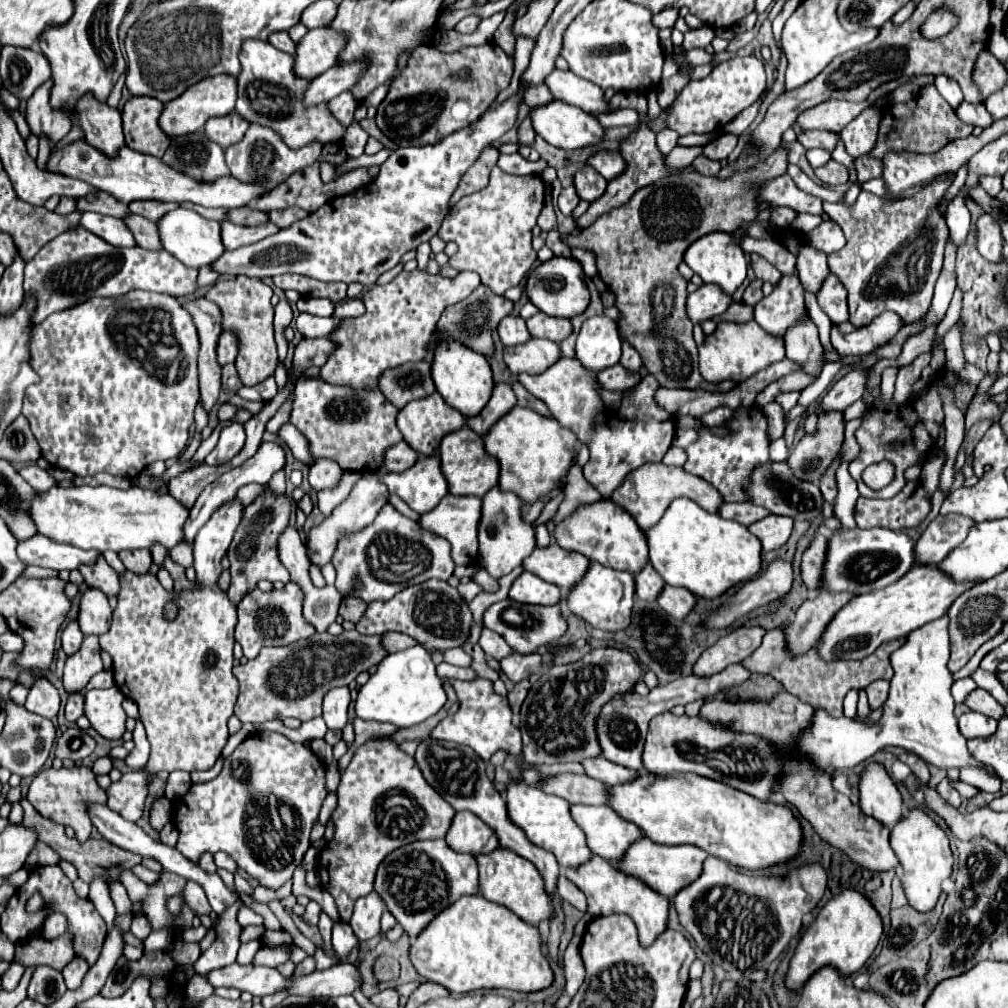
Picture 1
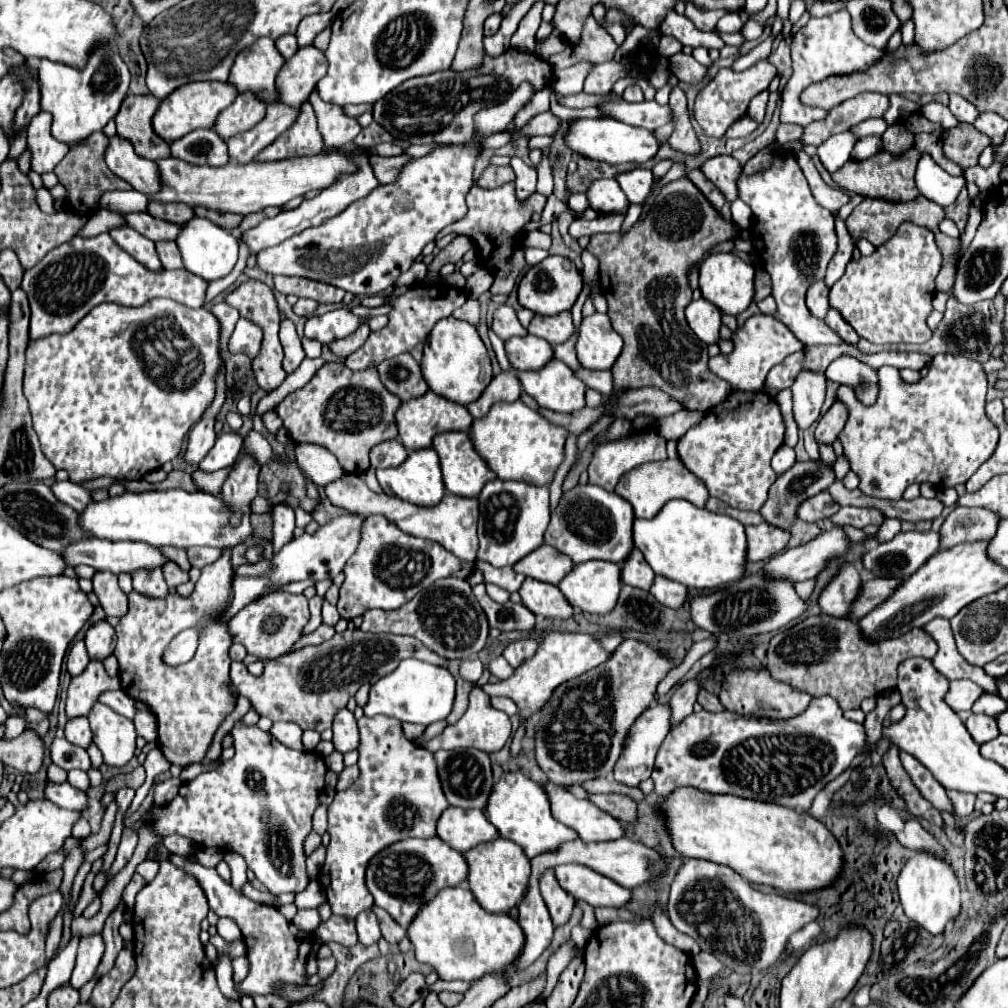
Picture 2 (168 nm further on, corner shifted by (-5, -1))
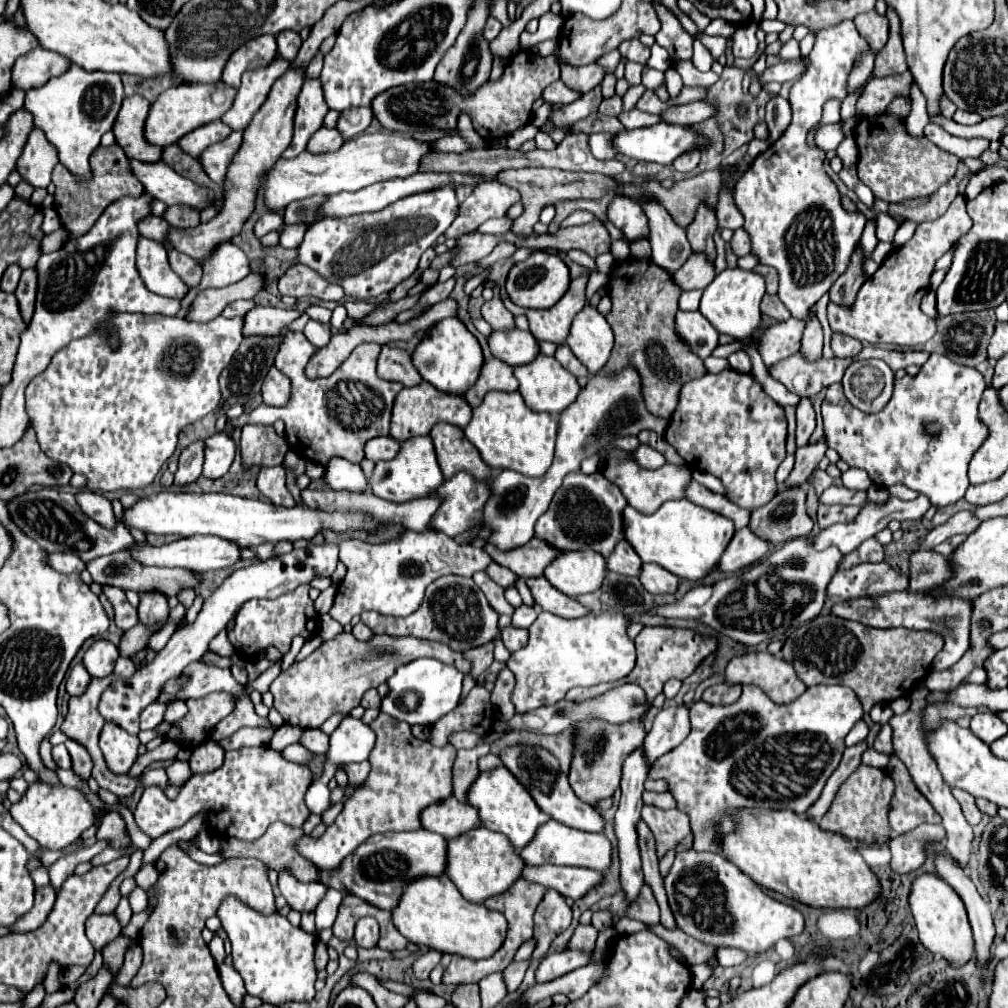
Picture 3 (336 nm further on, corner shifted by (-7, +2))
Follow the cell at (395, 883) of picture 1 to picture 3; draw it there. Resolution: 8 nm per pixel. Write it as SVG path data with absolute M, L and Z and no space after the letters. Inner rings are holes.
M426 829L408 831L408 833L382 833L364 841L354 853L350 853L338 869L318 873L320 881L326 887L332 887L340 893L350 893L378 909L392 909L398 903L406 885L418 877L442 875L446 867L446 839L438 833Z

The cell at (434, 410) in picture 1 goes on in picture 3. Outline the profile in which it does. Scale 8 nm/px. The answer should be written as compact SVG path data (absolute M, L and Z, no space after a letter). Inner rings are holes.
M422 381L420 385L404 387L396 395L394 409L392 409L392 421L390 421L390 437L394 437L396 441L404 441L404 439L410 439L416 435L428 435L436 423L444 421L444 423L450 423L456 427L464 427L470 423L470 419L472 419L472 409L464 401L464 397L452 395L452 393L442 393L436 387L432 387L430 383Z

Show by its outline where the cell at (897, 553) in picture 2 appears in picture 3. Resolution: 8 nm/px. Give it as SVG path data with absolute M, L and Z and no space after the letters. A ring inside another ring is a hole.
M958 511L946 523L934 527L920 541L920 549L934 549L936 545L940 545L942 541L946 541L946 539L950 539L954 535L970 535L972 531L976 531L976 527L980 527L980 523L982 521L974 515L974 511Z

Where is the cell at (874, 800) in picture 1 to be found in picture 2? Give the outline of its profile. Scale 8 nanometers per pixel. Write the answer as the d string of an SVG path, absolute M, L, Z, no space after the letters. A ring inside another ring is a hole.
M908 818L904 822L904 828L896 832L896 838L910 850L930 850L938 856L944 856L944 848L920 826L920 822L914 822L912 818Z

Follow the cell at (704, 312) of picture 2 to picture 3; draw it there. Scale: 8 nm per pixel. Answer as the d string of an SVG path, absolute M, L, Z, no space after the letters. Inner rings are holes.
M700 311L676 313L676 337L690 347L700 359L706 359L718 345L718 331L700 315Z

